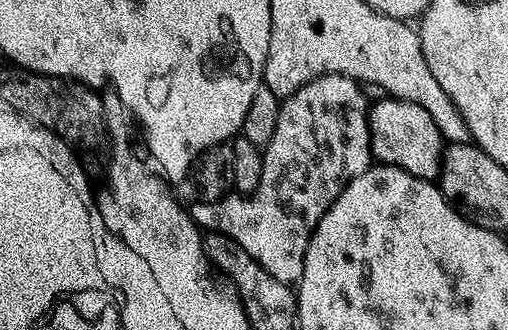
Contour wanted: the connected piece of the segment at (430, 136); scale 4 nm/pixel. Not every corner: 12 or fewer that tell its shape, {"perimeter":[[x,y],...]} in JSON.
{"perimeter":[[420,104],[370,111],[370,153],[417,178],[442,173],[444,139]]}

